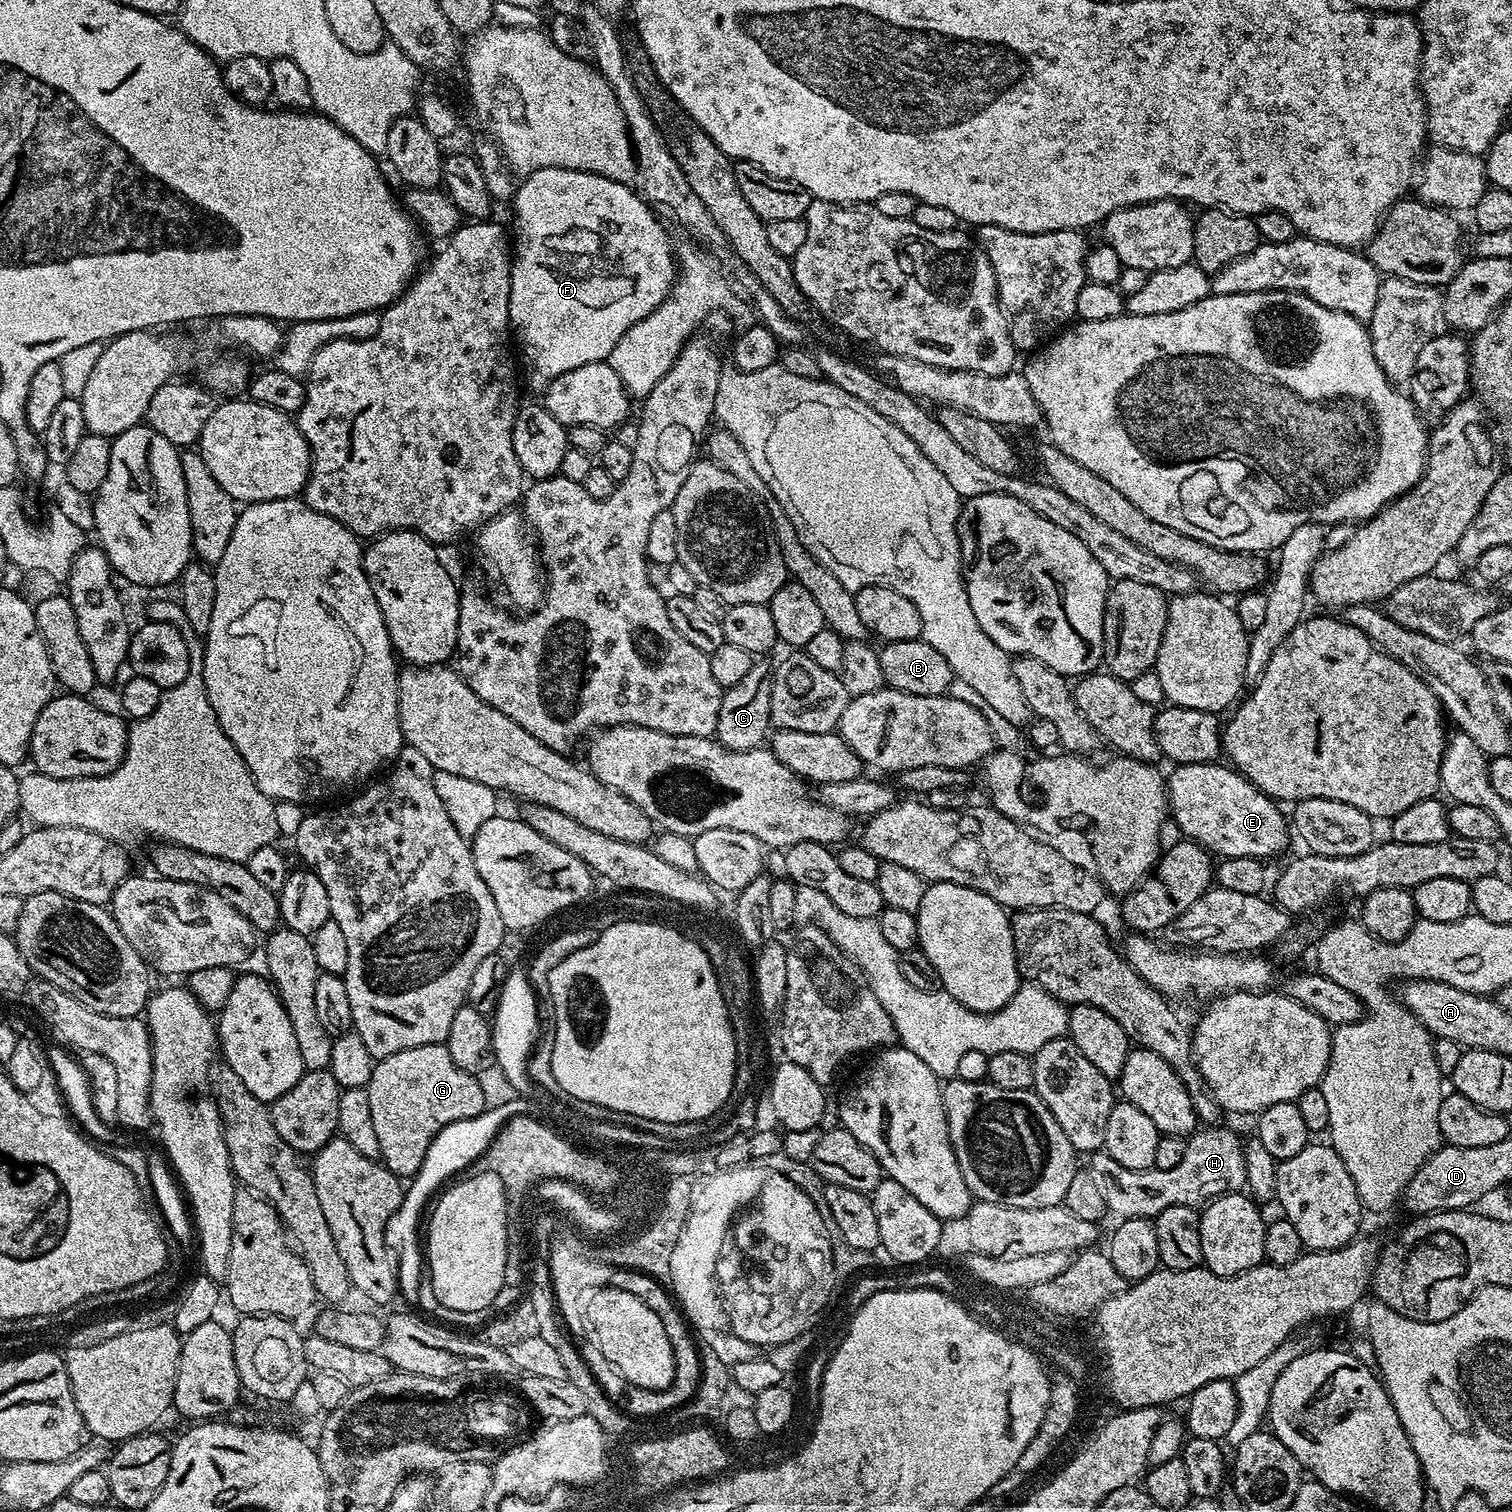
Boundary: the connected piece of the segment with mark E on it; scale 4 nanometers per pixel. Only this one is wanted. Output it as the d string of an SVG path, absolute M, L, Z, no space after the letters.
M1213 762L1211 764L1178 764L1175 765L1167 773L1166 776L1166 787L1168 789L1168 807L1170 809L1171 819L1176 819L1176 824L1181 828L1183 835L1189 840L1194 840L1196 843L1201 844L1204 848L1208 849L1209 853L1215 854L1217 857L1223 858L1225 856L1233 856L1234 858L1250 858L1251 856L1258 856L1261 858L1269 858L1276 851L1284 848L1288 844L1288 836L1290 840L1290 824L1284 816L1280 813L1281 805L1277 801L1273 800L1272 797L1267 796L1265 792L1261 792L1259 788L1256 788L1251 784L1245 776L1241 776L1235 768L1231 766L1225 766L1223 768L1220 762Z

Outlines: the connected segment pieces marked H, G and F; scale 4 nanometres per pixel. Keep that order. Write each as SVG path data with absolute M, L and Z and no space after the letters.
M1204 1126L1187 1137L1186 1155L1178 1166L1170 1170L1148 1168L1127 1169L1101 1150L1091 1153L1090 1171L1098 1190L1106 1198L1109 1213L1116 1218L1143 1216L1155 1218L1166 1206L1190 1206L1199 1209L1209 1200L1226 1196L1229 1192L1240 1192L1248 1183L1246 1162L1241 1137L1236 1137L1225 1126Z
M447 1043L414 1046L375 1061L367 1090L370 1094L370 1115L378 1134L380 1160L385 1168L401 1178L415 1176L422 1166L422 1158L426 1158L426 1150L430 1150L430 1142L434 1142L442 1129L454 1122L474 1118L485 1110L479 1079L473 1073L454 1066L454 1058L450 1058Z
M543 168L523 177L515 189L516 232L514 228L514 255L510 260L512 277L508 295L508 323L514 329L514 340L518 345L519 355L520 352L524 355L524 360L532 371L528 380L537 390L543 389L554 378L566 374L566 370L578 370L578 366L607 361L618 338L622 338L622 334L626 334L630 326L646 319L672 293L672 286L678 279L678 260L674 255L674 248L672 252L672 244L660 226L661 219L653 212L648 201L635 187L632 189L627 188L628 186L623 180L611 180L593 172L579 172L569 168Z

